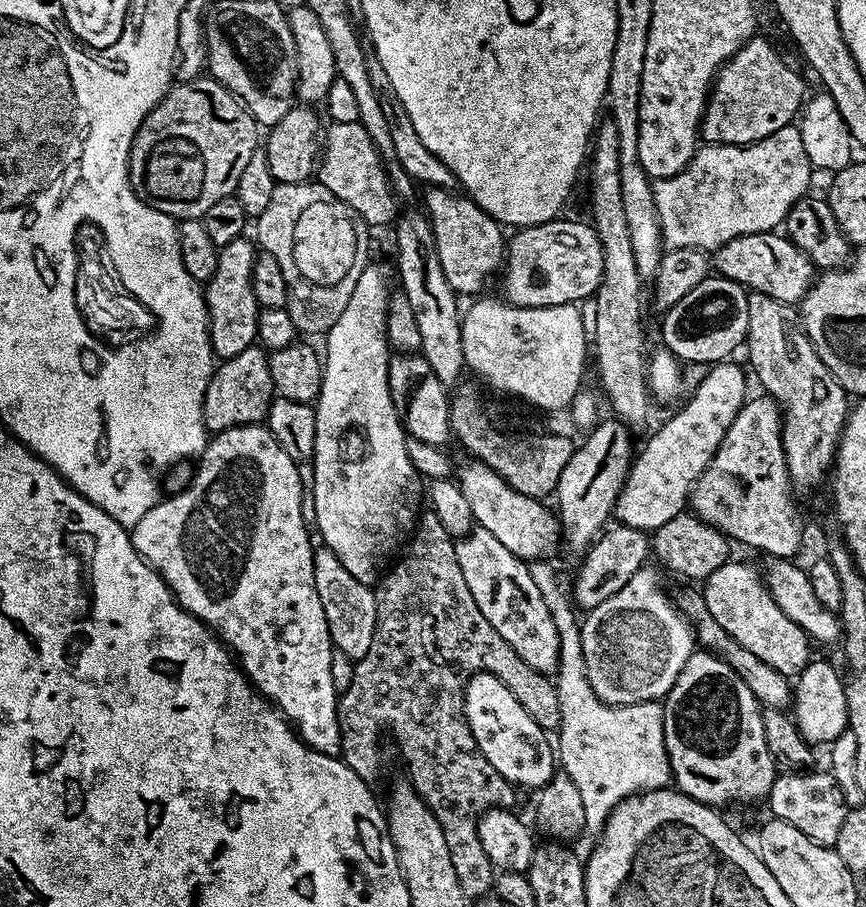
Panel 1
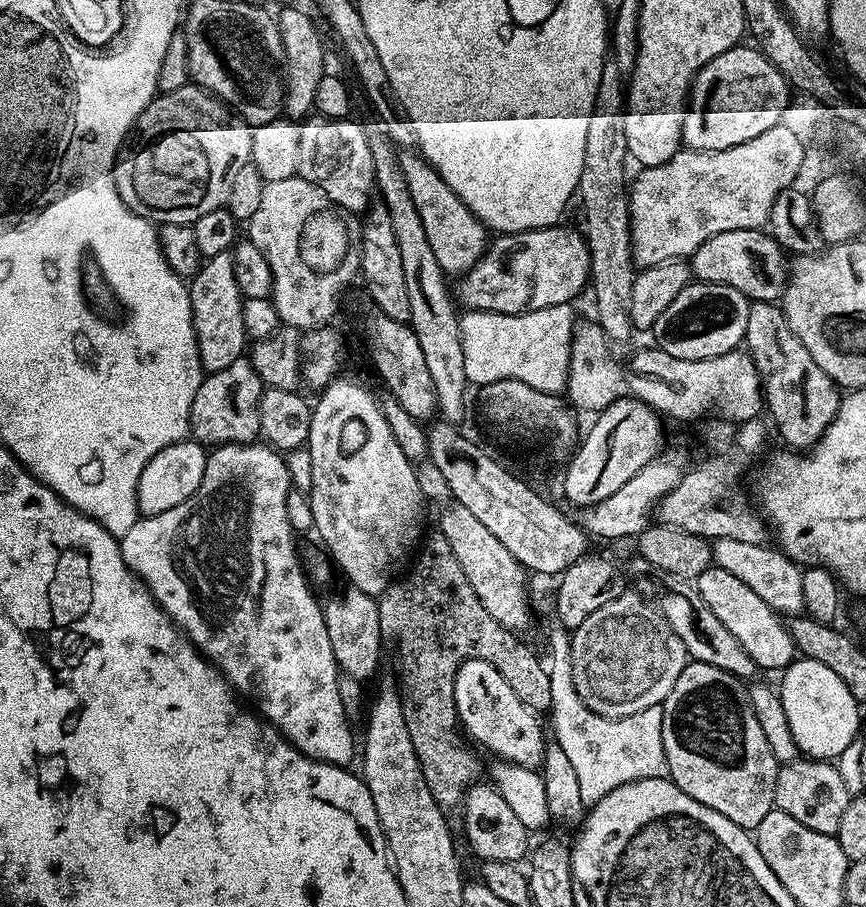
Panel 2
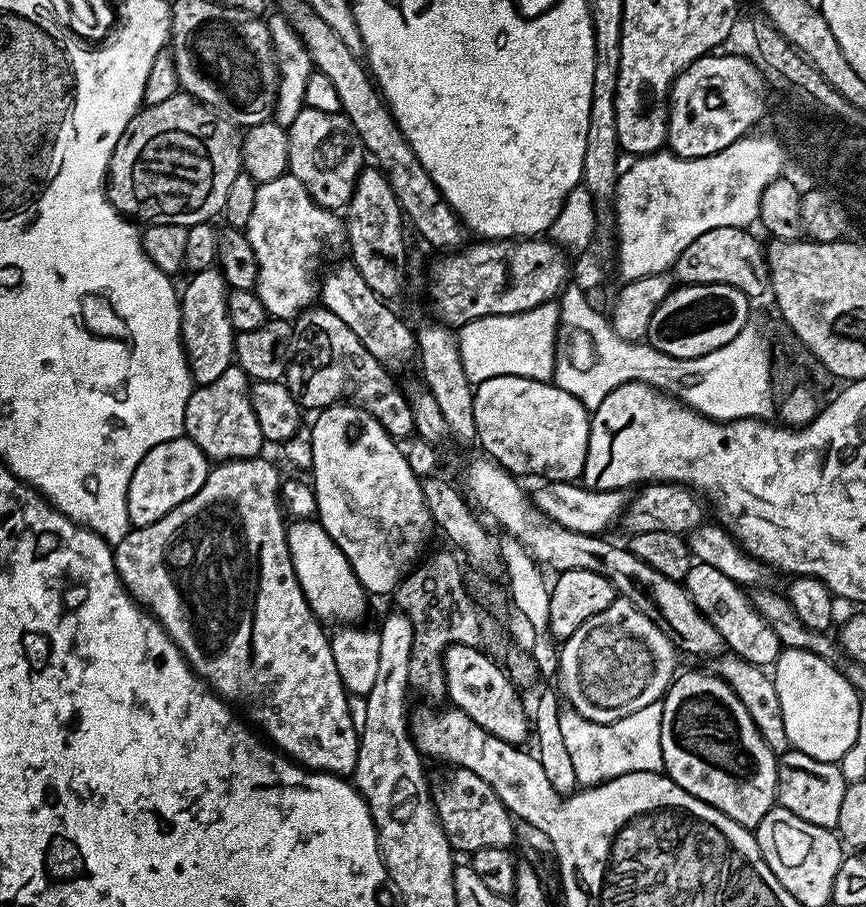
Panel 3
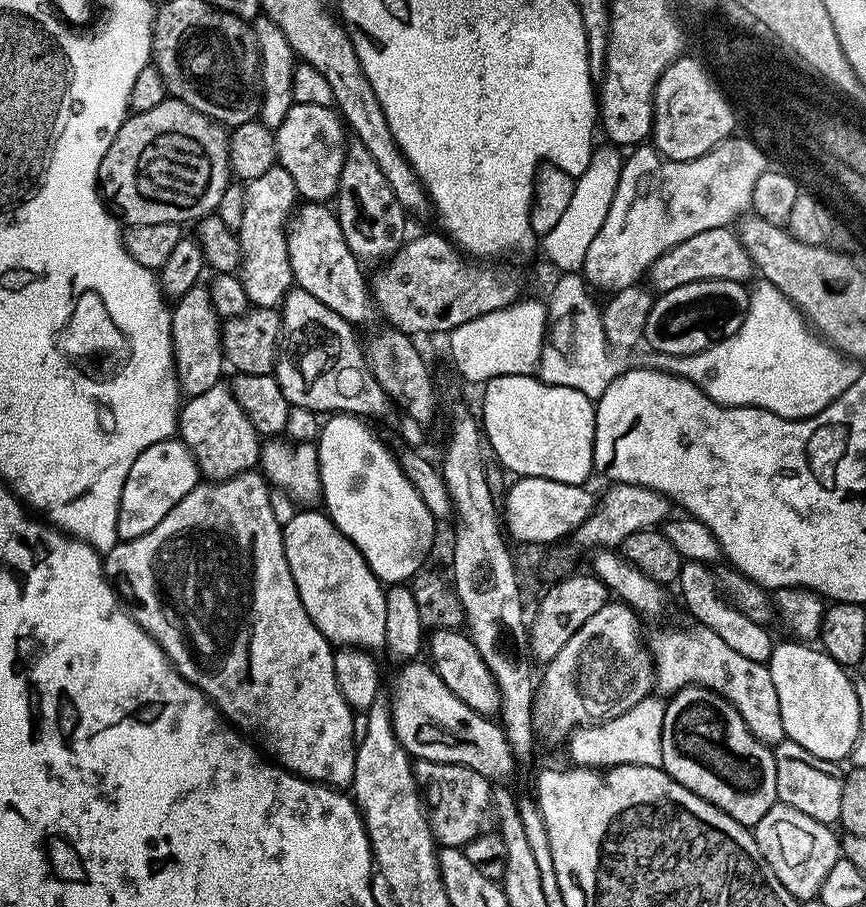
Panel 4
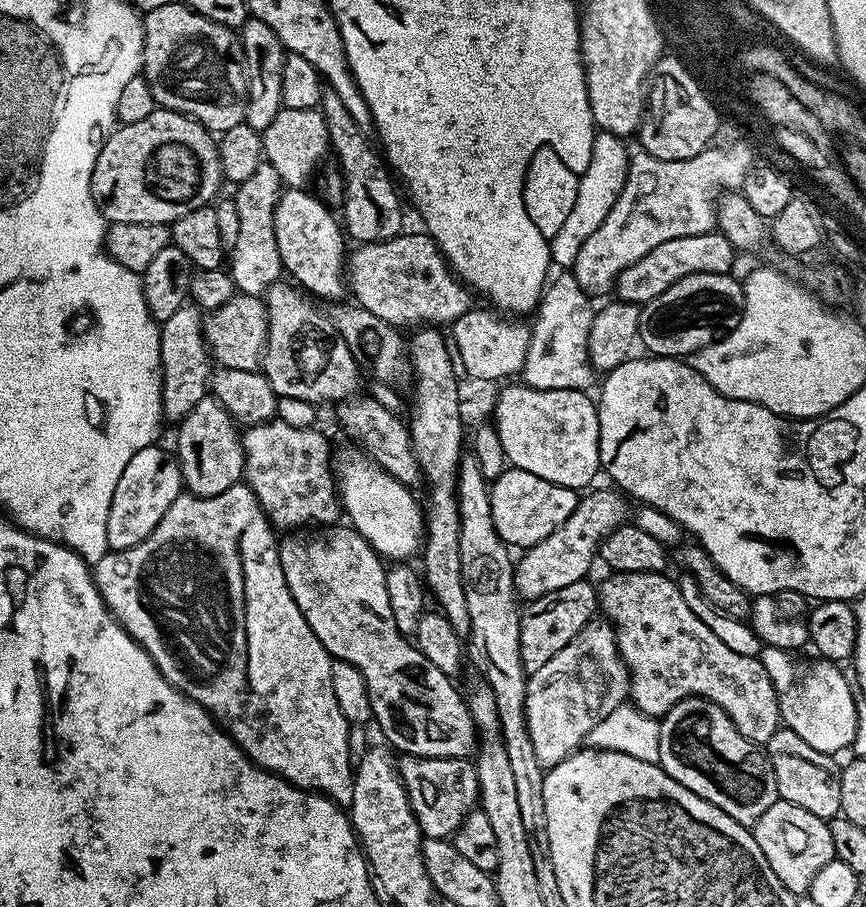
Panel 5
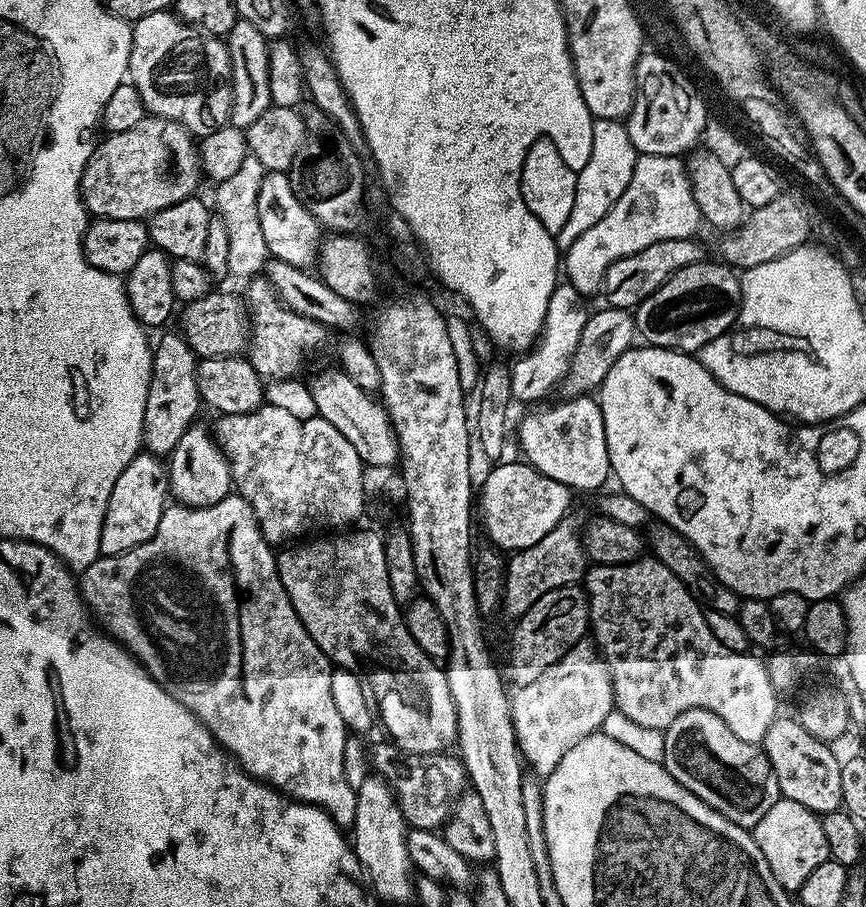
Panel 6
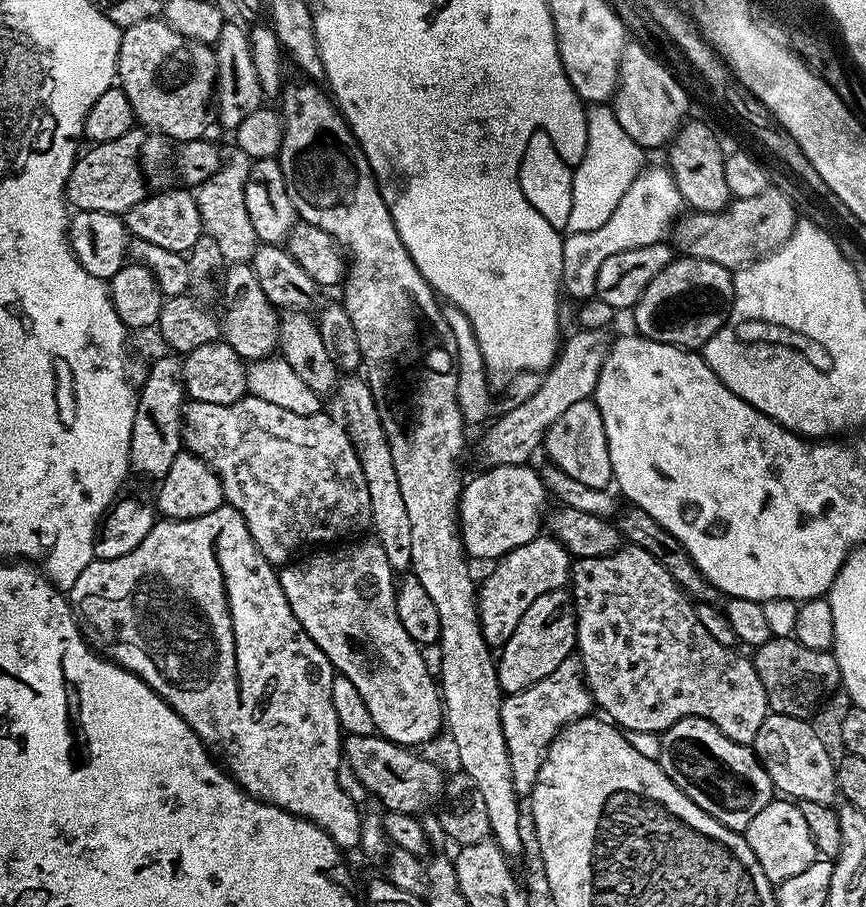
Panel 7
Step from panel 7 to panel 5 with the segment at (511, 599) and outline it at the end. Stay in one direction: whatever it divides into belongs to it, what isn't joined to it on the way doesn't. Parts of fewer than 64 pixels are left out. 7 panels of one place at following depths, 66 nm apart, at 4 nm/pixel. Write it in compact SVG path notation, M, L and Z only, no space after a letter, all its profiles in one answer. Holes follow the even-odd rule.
M611 487L595 488L585 491L579 497L574 514L570 514L570 518L566 518L566 522L562 522L562 526L558 526L554 534L542 538L542 542L538 542L521 555L524 556L521 560L519 557L515 561L517 597L531 602L554 590L562 590L562 586L570 586L570 582L585 579L589 575L587 572L592 568L592 559L594 561L597 559L600 543L615 528L621 528L623 524L629 523L629 501Z

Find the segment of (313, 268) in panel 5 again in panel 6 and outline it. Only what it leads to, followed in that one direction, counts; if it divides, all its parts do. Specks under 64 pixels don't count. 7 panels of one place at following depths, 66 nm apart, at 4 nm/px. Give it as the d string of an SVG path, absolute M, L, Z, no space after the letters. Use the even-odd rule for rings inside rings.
M265 171L258 186L258 223L262 226L262 238L266 238L268 255L271 259L290 262L290 266L305 270L311 269L317 263L322 226L294 194L287 171Z

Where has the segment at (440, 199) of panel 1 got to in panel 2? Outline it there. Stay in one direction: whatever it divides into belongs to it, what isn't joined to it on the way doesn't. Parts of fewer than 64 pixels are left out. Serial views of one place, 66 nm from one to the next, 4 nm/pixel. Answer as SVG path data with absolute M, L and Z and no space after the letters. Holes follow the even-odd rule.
M404 150L399 153L399 158L402 175L406 178L406 190L410 190L410 199L418 210L418 218L422 218L422 226L430 241L430 250L434 250L434 258L438 258L438 266L449 277L463 277L487 252L489 229L472 213L470 206L466 206L466 202L462 202L462 198L458 198L446 182L442 182L438 170L423 156Z

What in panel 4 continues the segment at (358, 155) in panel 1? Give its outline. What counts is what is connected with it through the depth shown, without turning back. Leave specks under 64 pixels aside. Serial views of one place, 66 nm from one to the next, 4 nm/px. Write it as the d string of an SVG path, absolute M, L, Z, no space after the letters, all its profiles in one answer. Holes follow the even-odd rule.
M292 104L281 126L274 130L274 138L277 165L293 178L297 195L307 203L331 201L339 188L346 147L346 128L340 114L333 107Z

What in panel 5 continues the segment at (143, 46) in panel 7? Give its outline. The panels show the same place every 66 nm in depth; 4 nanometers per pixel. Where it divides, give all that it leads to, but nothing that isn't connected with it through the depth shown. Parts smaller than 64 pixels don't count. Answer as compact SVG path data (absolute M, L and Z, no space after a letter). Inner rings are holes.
M170 2L143 13L144 63L142 75L157 105L191 116L213 134L244 123L248 105L248 70L240 37L233 29L210 22L187 3Z

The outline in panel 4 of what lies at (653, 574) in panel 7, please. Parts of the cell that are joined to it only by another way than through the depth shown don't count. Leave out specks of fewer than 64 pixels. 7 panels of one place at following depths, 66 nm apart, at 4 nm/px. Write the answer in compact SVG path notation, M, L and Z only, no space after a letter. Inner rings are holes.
M689 623L689 628L660 628L647 637L652 653L654 688L661 697L670 698L683 688L708 688L717 692L742 714L742 722L762 743L775 746L785 739L782 714L778 710L778 690L770 678L767 664L759 664L746 654L738 654L732 644L722 642L714 630L704 624Z

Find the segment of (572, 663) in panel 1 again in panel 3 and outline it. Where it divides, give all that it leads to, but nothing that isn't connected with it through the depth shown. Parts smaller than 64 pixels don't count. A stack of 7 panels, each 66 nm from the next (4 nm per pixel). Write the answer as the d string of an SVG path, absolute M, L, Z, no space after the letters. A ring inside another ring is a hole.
M656 701L613 723L594 723L571 708L561 709L560 731L578 784L592 787L626 773L661 771L664 767L661 748L663 709L663 703Z

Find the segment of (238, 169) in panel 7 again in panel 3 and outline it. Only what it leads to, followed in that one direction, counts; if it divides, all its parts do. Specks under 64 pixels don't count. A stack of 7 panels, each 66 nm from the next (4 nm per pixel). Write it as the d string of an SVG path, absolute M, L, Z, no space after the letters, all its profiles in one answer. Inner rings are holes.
M292 175L279 176L274 178L274 182L266 182L257 187L254 194L254 211L250 214L246 231L250 247L254 250L254 258L258 258L258 278L254 291L264 309L268 311L269 317L292 322L305 308L313 307L312 259L323 254L328 236L340 241L345 239L346 224L338 217L340 216L335 211L320 208L306 192L302 182Z

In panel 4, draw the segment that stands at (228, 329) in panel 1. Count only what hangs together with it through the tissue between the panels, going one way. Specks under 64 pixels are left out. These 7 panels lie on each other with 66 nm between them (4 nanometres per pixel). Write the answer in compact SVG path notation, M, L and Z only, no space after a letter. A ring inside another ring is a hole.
M197 286L186 290L171 305L172 310L172 353L174 354L174 366L176 367L176 377L180 383L181 393L185 397L203 394L205 390L210 390L210 386L221 383L223 372L226 372L226 361L224 358L224 342L222 339L222 320L217 316L212 299L207 287Z

